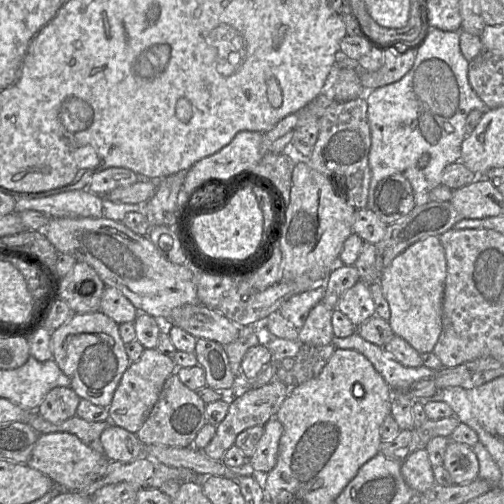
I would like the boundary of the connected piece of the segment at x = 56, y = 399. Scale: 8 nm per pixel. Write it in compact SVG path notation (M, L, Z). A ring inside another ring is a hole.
M55 387L49 391L36 411L44 420L60 424L76 415L80 400L71 387Z

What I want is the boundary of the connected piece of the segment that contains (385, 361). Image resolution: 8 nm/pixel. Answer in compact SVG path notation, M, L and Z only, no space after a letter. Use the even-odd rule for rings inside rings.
M357 332L346 338L335 337L332 344L336 349L356 350L363 354L393 390L404 390L412 383L433 378L436 371L425 366L406 367L386 353L382 346L363 339Z

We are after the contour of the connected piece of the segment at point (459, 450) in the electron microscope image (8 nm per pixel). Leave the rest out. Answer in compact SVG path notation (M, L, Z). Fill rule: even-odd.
M451 439L446 447L442 466L455 485L467 484L479 477L478 458L473 449Z

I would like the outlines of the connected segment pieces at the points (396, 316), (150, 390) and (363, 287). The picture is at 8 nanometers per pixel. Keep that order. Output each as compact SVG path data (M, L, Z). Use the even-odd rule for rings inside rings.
M429 236L399 254L378 280L390 308L389 324L394 335L403 338L420 354L433 351L442 330L446 275L446 258L439 237Z
M156 348L144 349L139 360L131 362L116 388L108 407L109 421L120 428L136 434L157 403L165 381L177 370L173 359Z
M363 281L349 288L339 300L336 308L356 327L376 315L369 285Z

